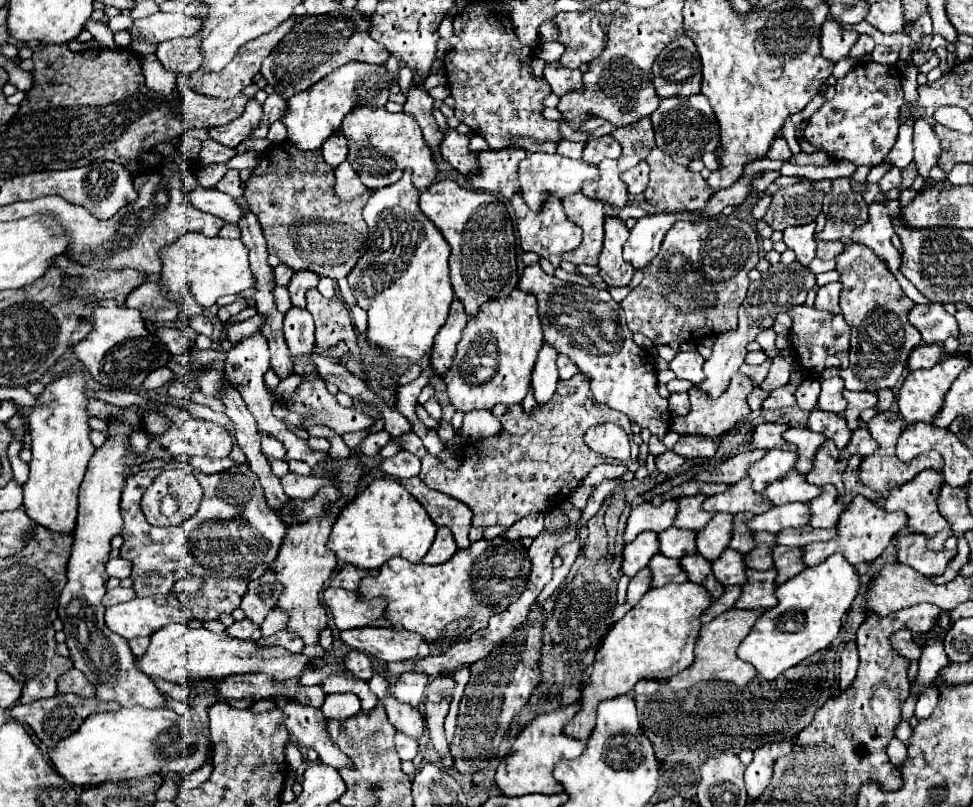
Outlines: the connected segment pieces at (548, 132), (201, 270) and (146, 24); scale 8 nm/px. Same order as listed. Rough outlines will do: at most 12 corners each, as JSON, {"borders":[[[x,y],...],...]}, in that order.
{"borders":[[[494,3],[454,18],[456,118],[492,150],[560,142],[536,46]],[[186,232],[162,252],[174,300],[204,308],[256,282],[248,248]],[[156,12],[136,20],[130,34],[160,44],[194,36],[202,18]]]}

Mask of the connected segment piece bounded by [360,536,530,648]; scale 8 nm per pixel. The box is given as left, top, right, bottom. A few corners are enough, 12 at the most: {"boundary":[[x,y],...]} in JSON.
{"boundary":[[478,540],[448,562],[390,558],[362,580],[394,628],[444,648],[504,612],[528,550]]}

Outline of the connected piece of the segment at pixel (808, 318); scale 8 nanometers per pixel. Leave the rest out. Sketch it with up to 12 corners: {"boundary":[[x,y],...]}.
{"boundary":[[794,306],[790,342],[820,374],[828,356],[848,366],[850,326],[842,314]]}

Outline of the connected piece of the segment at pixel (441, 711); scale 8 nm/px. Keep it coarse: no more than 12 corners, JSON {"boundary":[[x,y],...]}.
{"boundary":[[452,694],[441,702],[424,703],[430,738],[446,754],[444,721]]}

